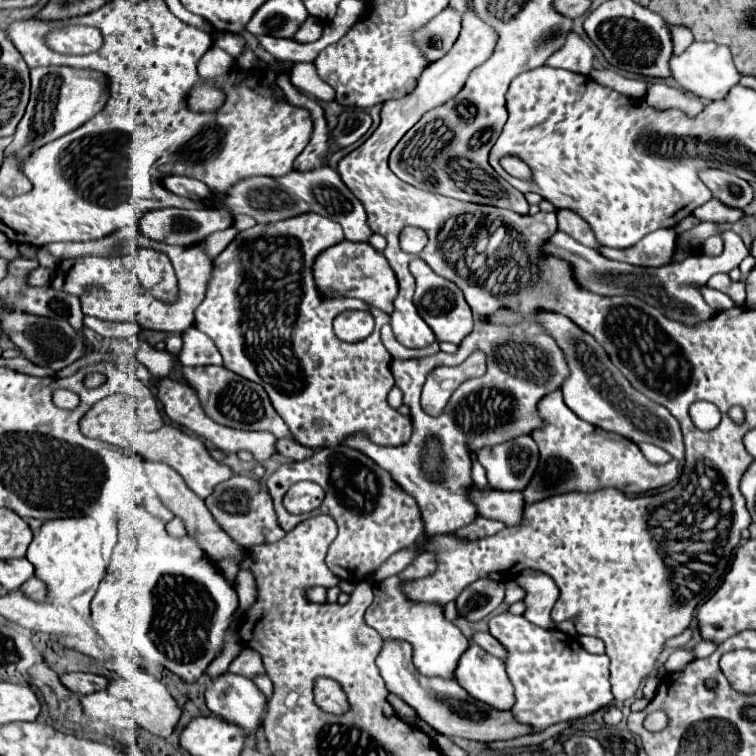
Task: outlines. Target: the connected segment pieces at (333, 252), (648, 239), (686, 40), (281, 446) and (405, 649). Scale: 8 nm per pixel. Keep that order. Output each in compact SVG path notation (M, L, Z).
M342 240L340 244L326 248L324 252L320 252L320 256L316 256L312 274L314 274L318 292L324 294L326 298L344 296L352 290L352 298L360 298L360 300L384 310L386 314L392 314L392 310L394 310L392 300L398 294L398 282L396 282L394 270L390 268L386 256L382 252L374 250L368 242Z
M659 228L646 235L642 240L626 250L602 248L600 252L606 258L622 260L634 266L664 266L676 246L677 233L674 228Z
M670 26L670 32L672 32L672 42L674 42L674 54L680 54L684 52L692 42L692 32L686 30L686 28L680 28L680 26Z
M280 438L276 444L276 452L280 452L286 458L292 458L292 460L304 460L304 458L310 458L314 454L314 450L302 446L290 438Z
M384 640L380 656L376 658L376 666L380 676L386 682L386 688L400 696L406 704L410 704L418 716L428 722L434 730L446 736L460 736L478 742L494 742L494 740L510 740L516 736L524 736L532 728L518 724L512 718L512 712L498 712L492 706L472 698L456 680L444 680L440 676L422 676L416 672L412 664L412 646L402 640Z

